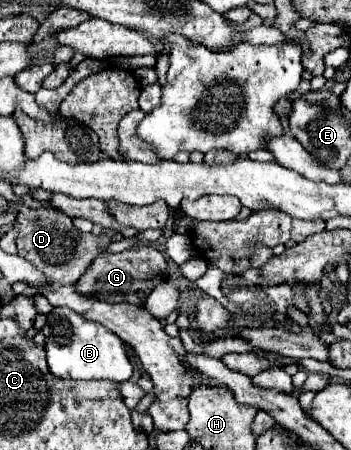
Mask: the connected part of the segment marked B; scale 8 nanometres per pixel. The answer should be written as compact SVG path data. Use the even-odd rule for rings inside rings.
M54 308L46 316L42 328L46 336L46 358L50 372L58 378L72 380L118 380L124 382L132 376L134 368L126 356L126 346L118 336L112 336L102 324L88 322L70 308Z

